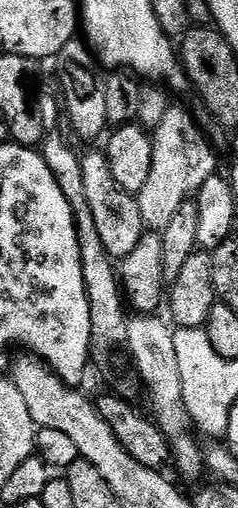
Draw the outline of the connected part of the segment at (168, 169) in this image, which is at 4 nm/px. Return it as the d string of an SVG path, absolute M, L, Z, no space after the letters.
M177 106L170 107L159 126L152 129L153 149L151 150L151 170L143 190L136 193L135 199L139 214L143 216L146 229L160 230L171 222L171 217L183 206L183 202L194 199L197 191L218 171L217 160L209 149L207 141L201 137L193 120Z

